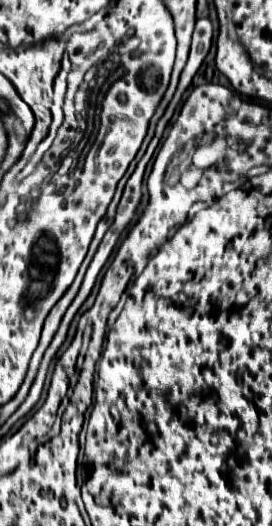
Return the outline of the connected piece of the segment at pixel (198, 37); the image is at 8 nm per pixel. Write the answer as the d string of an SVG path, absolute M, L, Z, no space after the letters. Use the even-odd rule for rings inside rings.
M199 18L199 20L195 22L195 30L193 30L193 40L191 40L189 60L187 60L187 66L183 68L183 74L181 74L181 78L179 78L177 92L175 92L175 96L173 96L171 104L167 106L167 110L165 110L163 118L159 120L157 130L155 130L155 138L153 138L153 142L151 142L151 146L149 146L149 150L147 150L147 154L145 154L145 156L151 156L151 154L153 154L153 150L157 148L157 142L159 142L159 138L161 138L161 134L163 134L165 126L167 126L167 124L169 124L169 120L173 118L173 112L175 112L175 108L179 106L183 92L185 92L185 90L187 90L187 86L191 84L191 80L193 80L195 72L199 70L201 62L205 60L205 56L207 56L207 52L209 52L209 48L211 48L211 38L213 38L213 26L211 26L209 18Z

